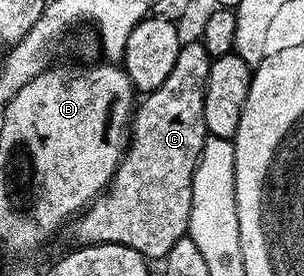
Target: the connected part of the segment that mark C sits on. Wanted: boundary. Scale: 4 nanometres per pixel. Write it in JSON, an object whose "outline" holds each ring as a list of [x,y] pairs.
{"outline":[[[187,40],[180,55],[176,55],[176,67],[172,67],[168,79],[164,79],[160,87],[141,98],[132,118],[130,144],[118,170],[114,172],[114,178],[105,191],[85,211],[79,213],[69,226],[68,234],[75,241],[75,246],[123,245],[132,247],[141,257],[165,259],[177,241],[187,236],[192,211],[193,175],[208,138],[204,123],[204,95],[211,60],[201,40]]]}

